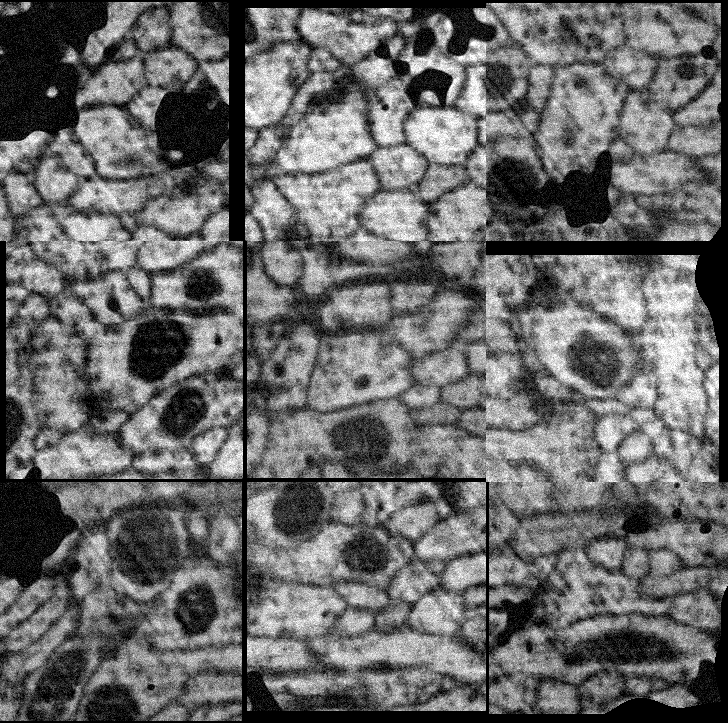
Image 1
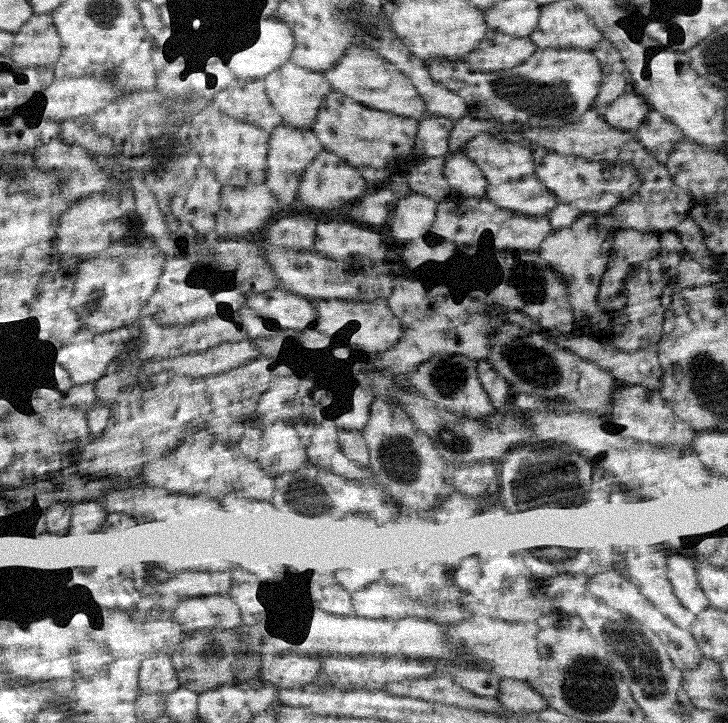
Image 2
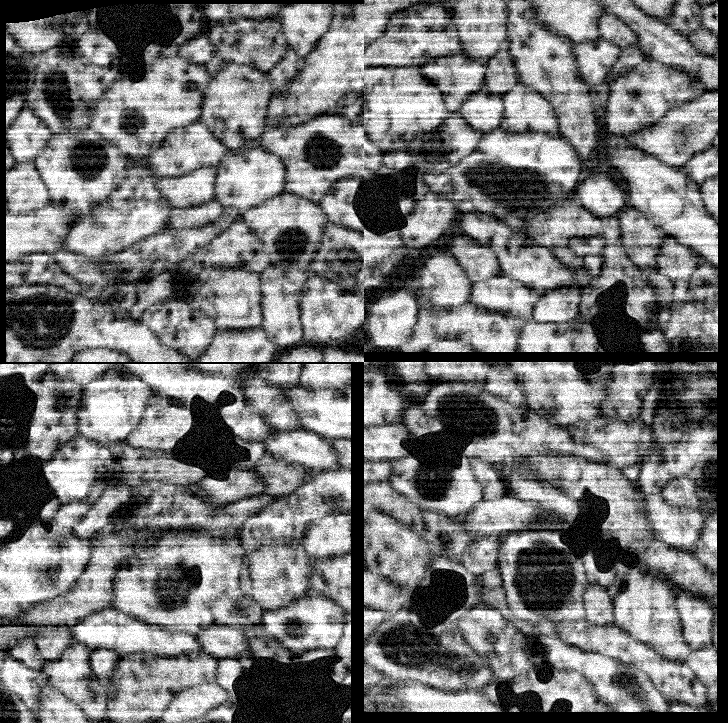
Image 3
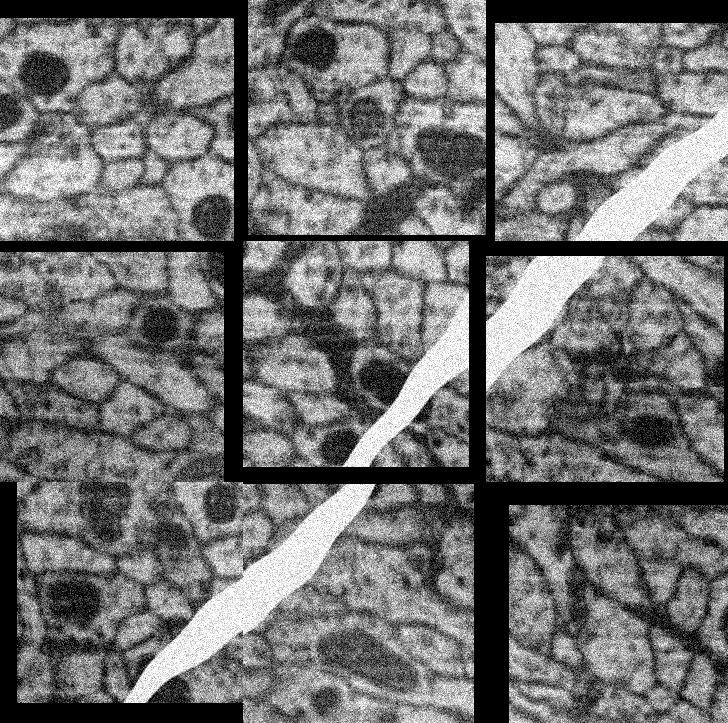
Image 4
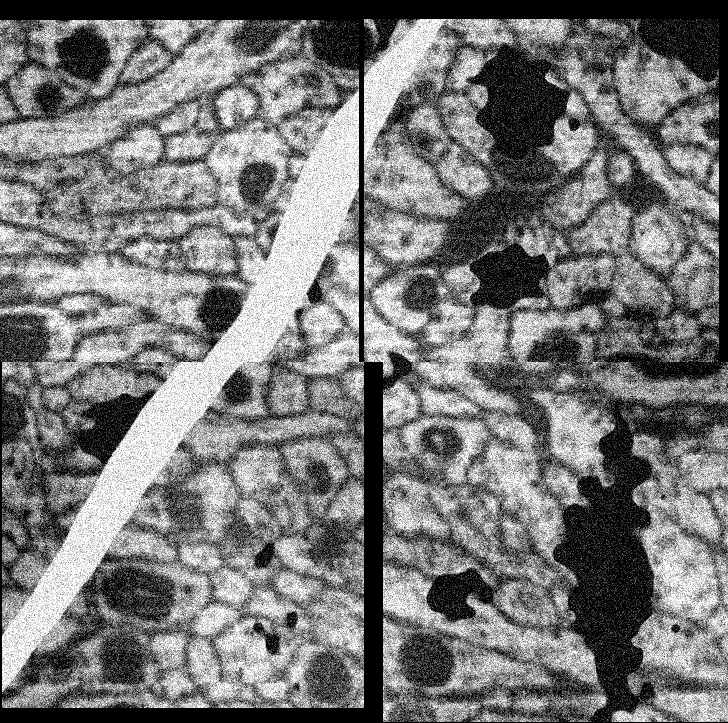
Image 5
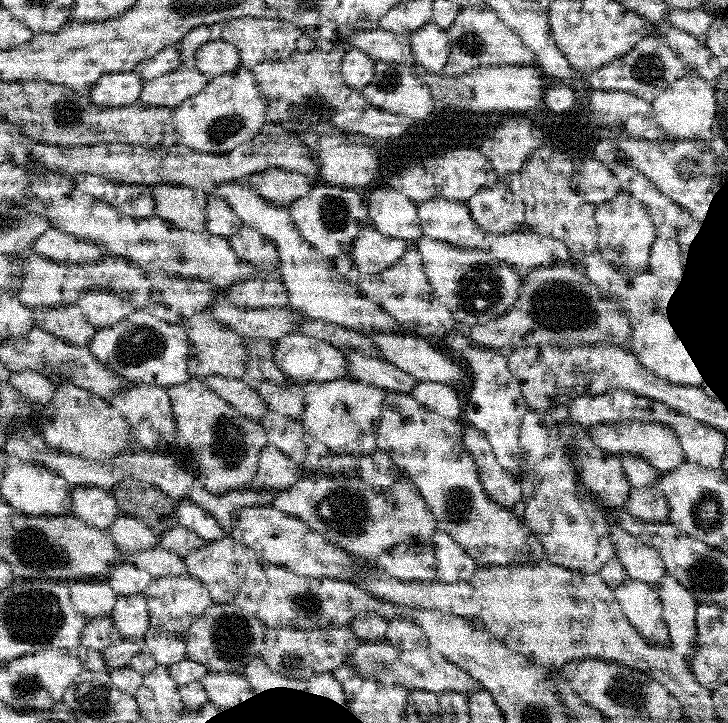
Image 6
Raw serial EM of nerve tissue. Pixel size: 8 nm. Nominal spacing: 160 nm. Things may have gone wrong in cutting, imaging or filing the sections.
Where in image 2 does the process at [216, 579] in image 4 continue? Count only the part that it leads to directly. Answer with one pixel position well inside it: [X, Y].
[332, 599]

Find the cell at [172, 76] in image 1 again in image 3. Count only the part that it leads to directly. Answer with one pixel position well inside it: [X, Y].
[484, 111]

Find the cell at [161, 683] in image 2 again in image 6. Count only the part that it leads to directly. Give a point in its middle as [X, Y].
[131, 614]

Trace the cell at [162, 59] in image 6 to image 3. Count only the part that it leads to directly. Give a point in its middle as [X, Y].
[192, 189]

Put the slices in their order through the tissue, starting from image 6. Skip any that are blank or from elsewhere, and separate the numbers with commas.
6, 5, 4, 3, 2, 1

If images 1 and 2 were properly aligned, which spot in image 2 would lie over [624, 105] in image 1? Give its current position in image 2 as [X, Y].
[54, 41]

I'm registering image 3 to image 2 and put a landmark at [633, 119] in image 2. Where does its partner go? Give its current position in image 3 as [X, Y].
[602, 211]

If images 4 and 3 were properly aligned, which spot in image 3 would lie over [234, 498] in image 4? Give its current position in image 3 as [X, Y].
[295, 559]

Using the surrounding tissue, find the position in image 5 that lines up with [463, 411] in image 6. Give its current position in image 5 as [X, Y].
[555, 443]

